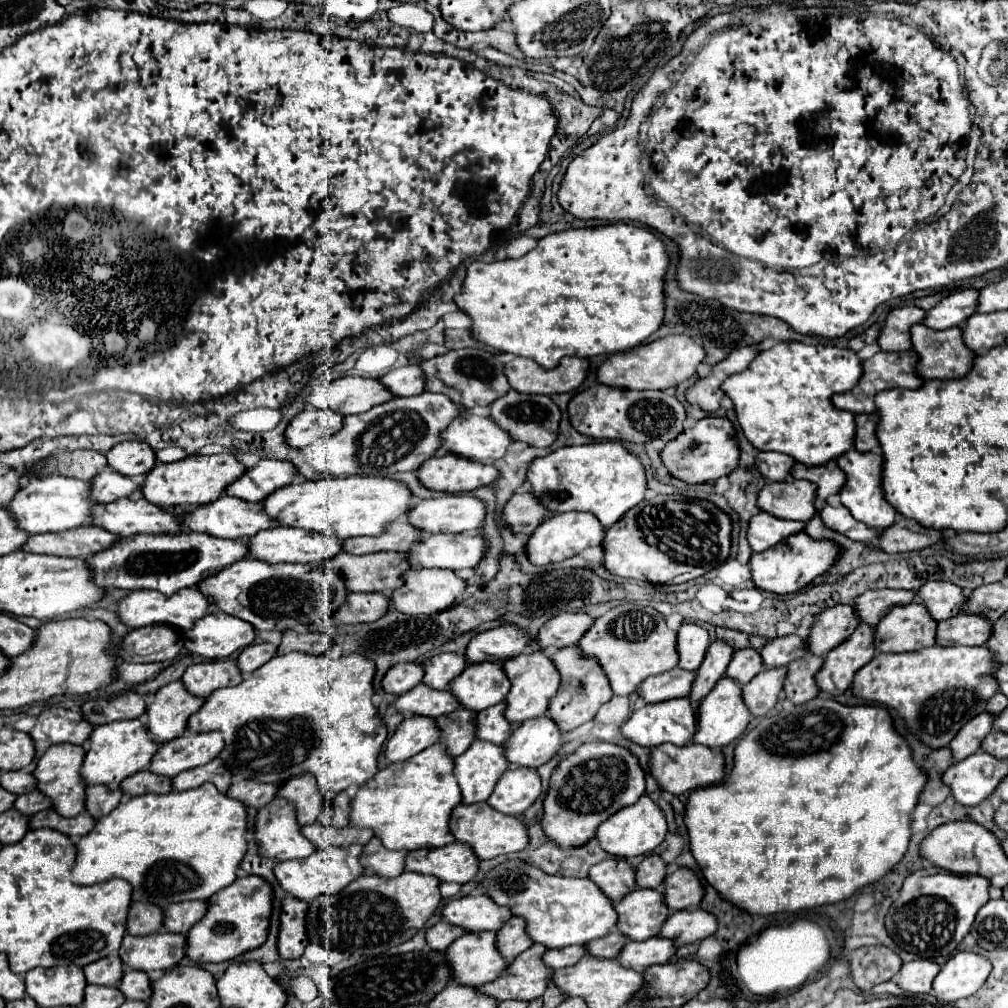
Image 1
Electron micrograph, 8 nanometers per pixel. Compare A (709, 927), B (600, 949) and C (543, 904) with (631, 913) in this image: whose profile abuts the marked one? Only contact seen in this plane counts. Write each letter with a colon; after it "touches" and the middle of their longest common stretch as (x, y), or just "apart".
A: touches (663, 923)
B: touches (622, 933)
C: touches (617, 915)

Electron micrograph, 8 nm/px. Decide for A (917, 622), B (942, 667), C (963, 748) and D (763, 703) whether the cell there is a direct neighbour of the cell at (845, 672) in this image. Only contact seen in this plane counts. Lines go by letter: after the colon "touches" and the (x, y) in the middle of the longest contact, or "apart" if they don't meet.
A: touches (874, 639)
B: touches (861, 668)
C: apart
D: apart

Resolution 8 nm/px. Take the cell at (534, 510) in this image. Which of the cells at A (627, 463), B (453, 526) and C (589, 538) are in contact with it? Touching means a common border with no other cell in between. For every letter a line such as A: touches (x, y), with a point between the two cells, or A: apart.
A: touches (538, 500)
B: apart
C: touches (537, 527)

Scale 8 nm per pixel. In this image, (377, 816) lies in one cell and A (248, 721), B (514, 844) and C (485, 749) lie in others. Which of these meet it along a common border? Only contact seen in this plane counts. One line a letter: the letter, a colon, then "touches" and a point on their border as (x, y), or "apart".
A: touches (370, 778)
B: touches (449, 821)
C: touches (456, 780)

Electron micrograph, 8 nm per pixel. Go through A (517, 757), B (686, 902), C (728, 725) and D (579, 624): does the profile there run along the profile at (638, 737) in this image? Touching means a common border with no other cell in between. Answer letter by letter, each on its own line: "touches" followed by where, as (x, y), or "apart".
A: apart
B: apart
C: touches (696, 724)
D: apart

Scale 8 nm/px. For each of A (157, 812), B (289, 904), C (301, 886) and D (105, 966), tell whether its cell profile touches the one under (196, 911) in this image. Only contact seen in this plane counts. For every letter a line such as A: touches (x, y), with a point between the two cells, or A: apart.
A: touches (184, 900)
B: apart
C: apart
D: apart

